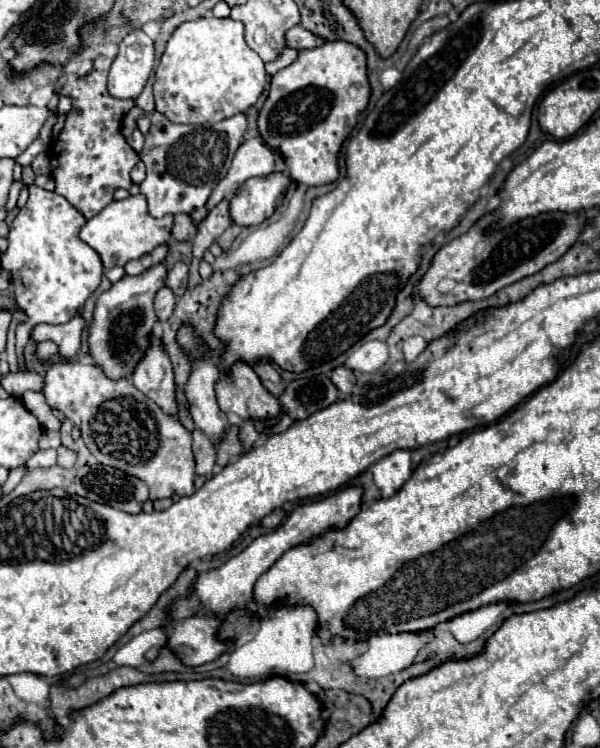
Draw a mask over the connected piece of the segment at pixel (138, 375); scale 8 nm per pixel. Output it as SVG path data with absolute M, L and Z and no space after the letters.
M151 340L151 348L137 364L133 374L133 386L149 396L165 414L177 416L173 368L167 352L157 340Z

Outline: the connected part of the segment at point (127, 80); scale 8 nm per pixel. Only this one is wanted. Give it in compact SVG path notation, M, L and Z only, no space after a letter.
M143 30L129 32L113 60L107 92L119 100L135 100L153 70L153 40Z

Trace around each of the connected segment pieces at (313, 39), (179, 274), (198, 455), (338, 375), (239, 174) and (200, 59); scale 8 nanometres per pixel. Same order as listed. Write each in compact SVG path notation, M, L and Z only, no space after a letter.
M293 26L287 34L285 34L287 46L295 48L295 50L303 50L303 48L315 48L317 46L317 36L313 36L309 30L301 28L301 26Z
M177 262L171 270L169 270L169 276L167 276L167 286L177 294L177 296L183 296L183 292L187 290L187 264L185 262Z
M201 430L193 432L193 454L197 462L197 474L209 476L215 466L215 446Z
M345 366L335 368L333 374L331 374L331 380L337 386L337 390L341 394L345 394L345 396L349 396L351 390L353 390L353 386L355 386L355 374L353 374L353 370L349 370Z
M259 136L251 138L247 142L243 142L233 158L233 164L227 172L227 176L217 184L217 188L213 188L207 204L201 210L193 210L189 212L193 224L199 224L205 220L205 216L209 214L209 210L213 210L223 198L233 196L237 192L237 188L253 176L267 176L273 172L283 172L285 170L285 162L283 156L273 150L271 146L267 146Z
M199 18L181 24L155 70L155 104L177 124L219 122L251 108L267 84L263 60L243 38L245 26L231 18Z

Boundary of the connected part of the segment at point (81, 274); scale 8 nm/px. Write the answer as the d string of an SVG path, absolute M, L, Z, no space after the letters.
M29 186L29 200L25 208L19 210L9 230L9 248L1 254L1 266L11 274L11 284L15 288L17 304L25 310L29 328L37 324L65 324L69 322L85 300L95 292L103 276L103 264L97 252L79 240L79 230L85 224L81 212L77 212L63 196L47 192L39 186Z

